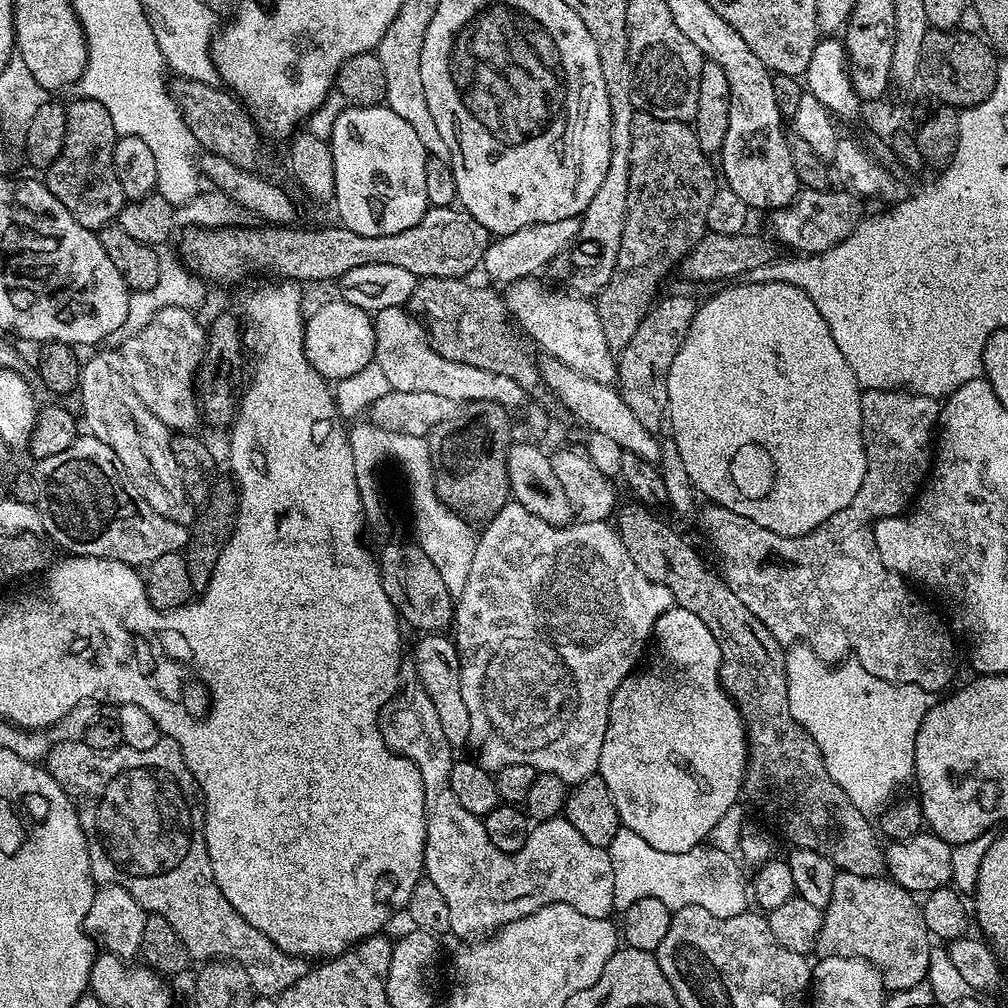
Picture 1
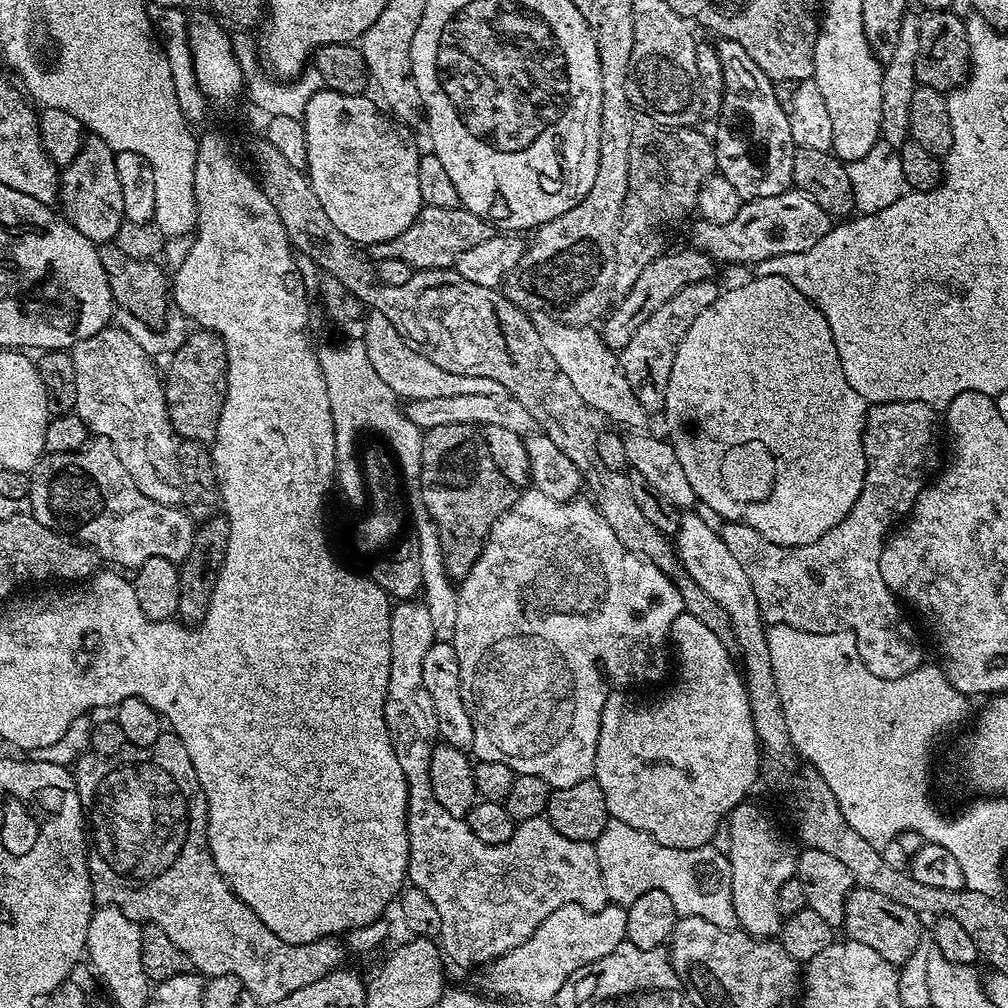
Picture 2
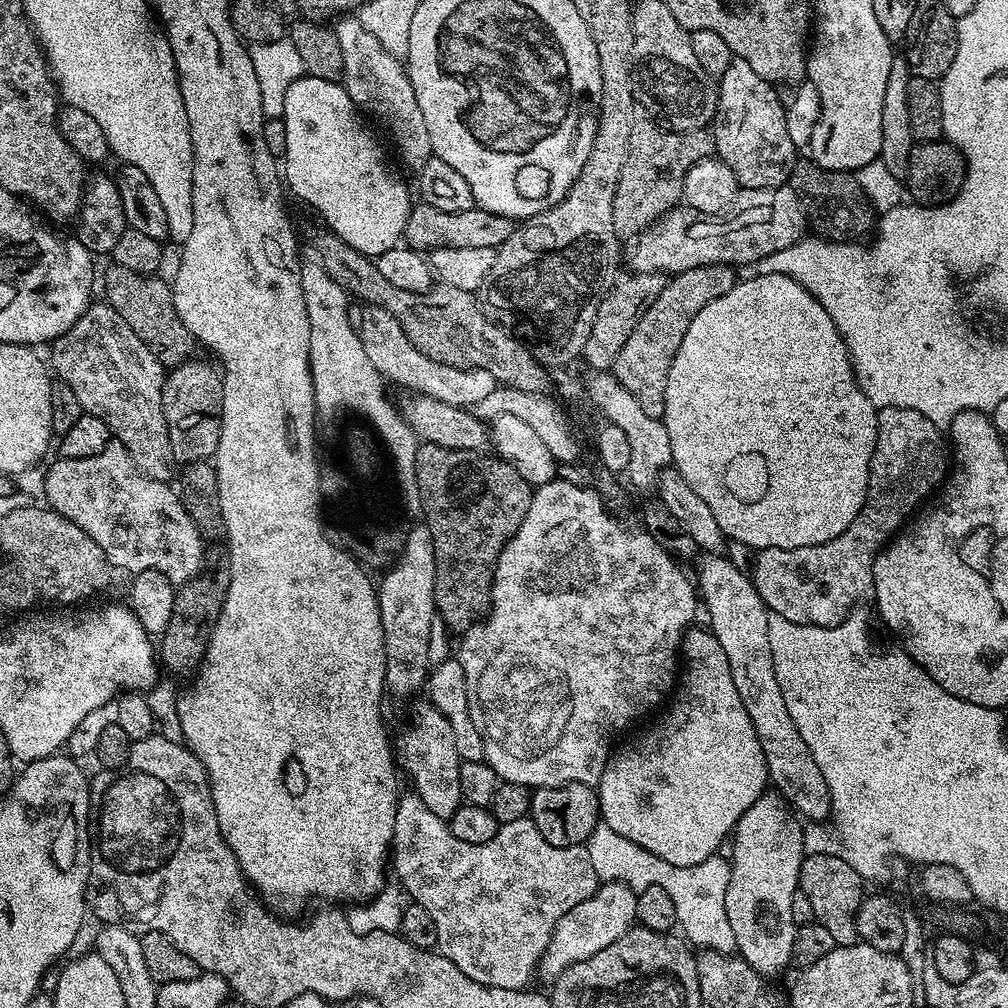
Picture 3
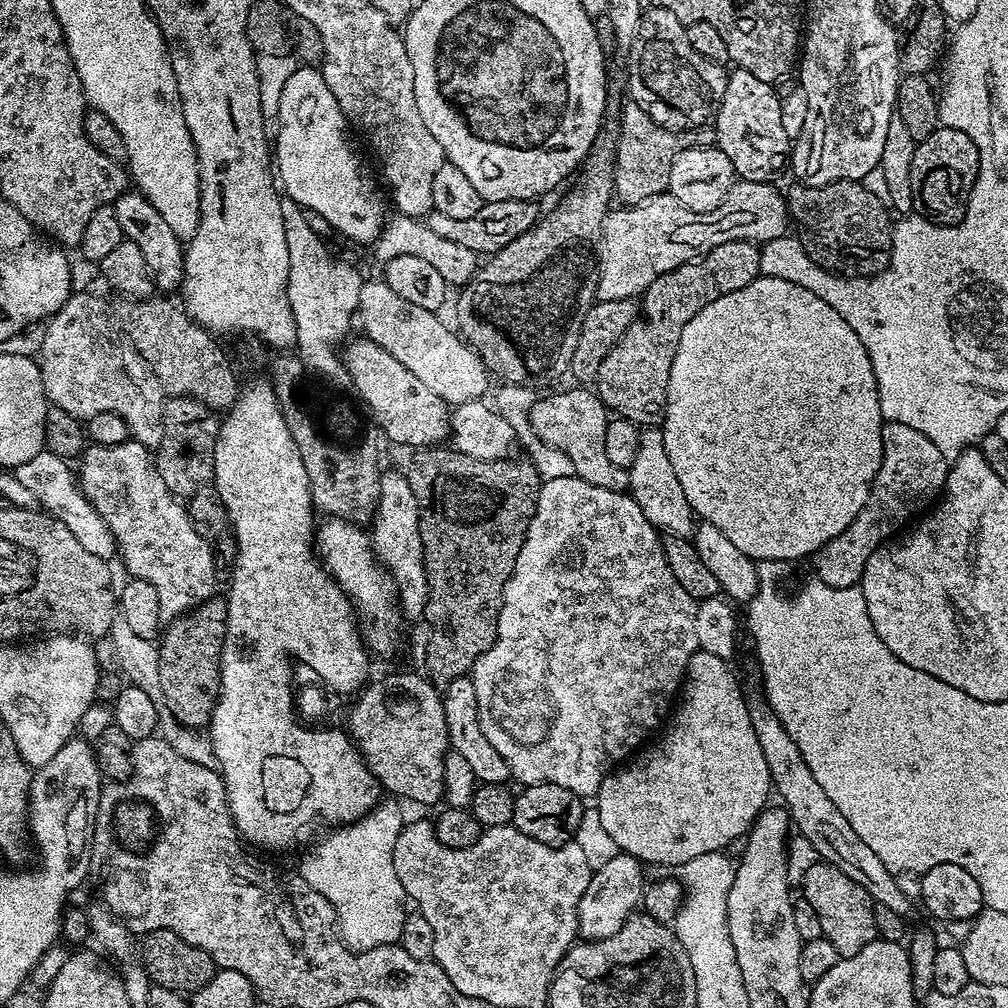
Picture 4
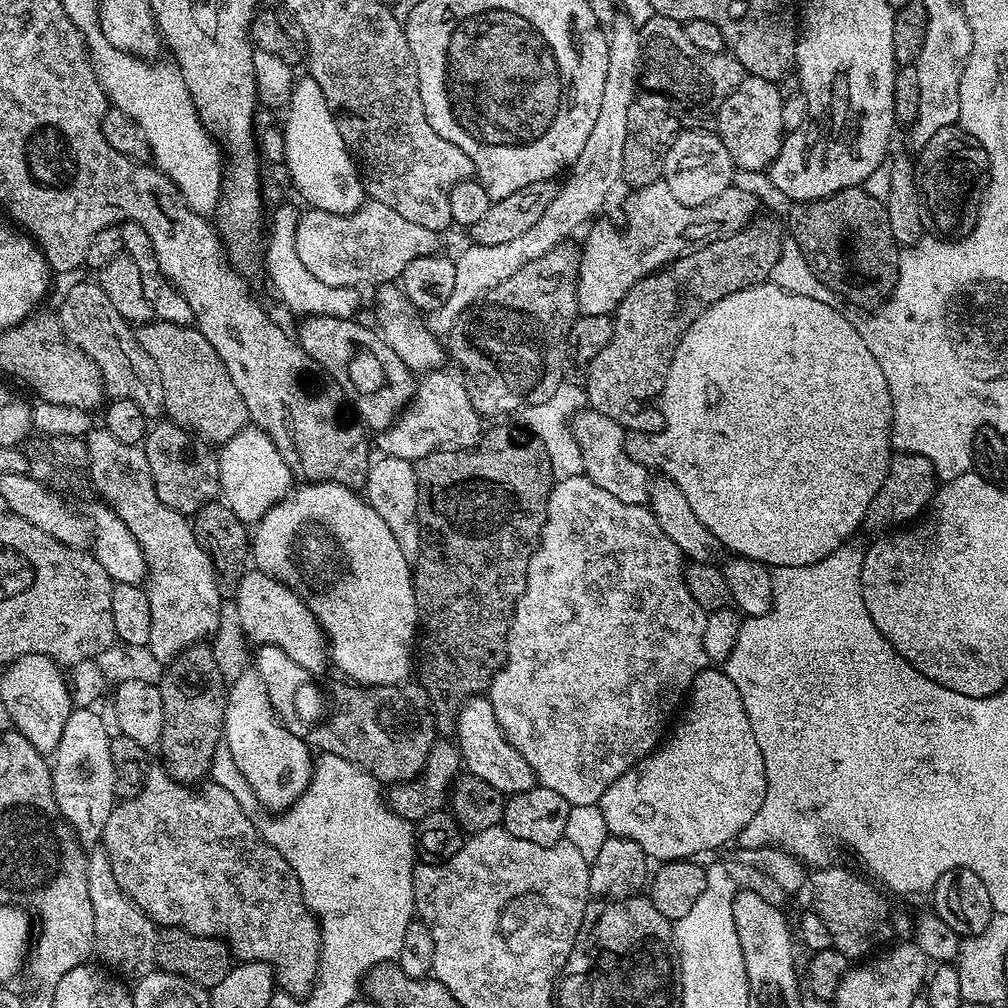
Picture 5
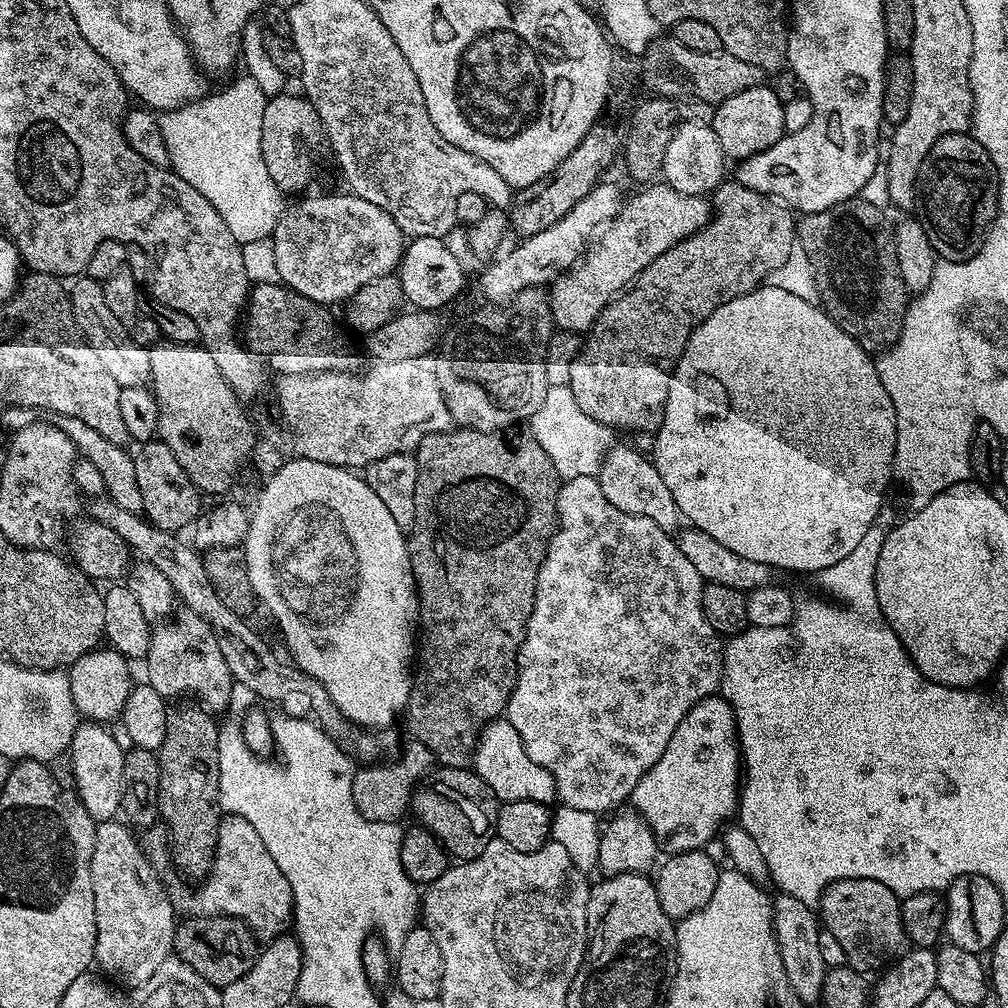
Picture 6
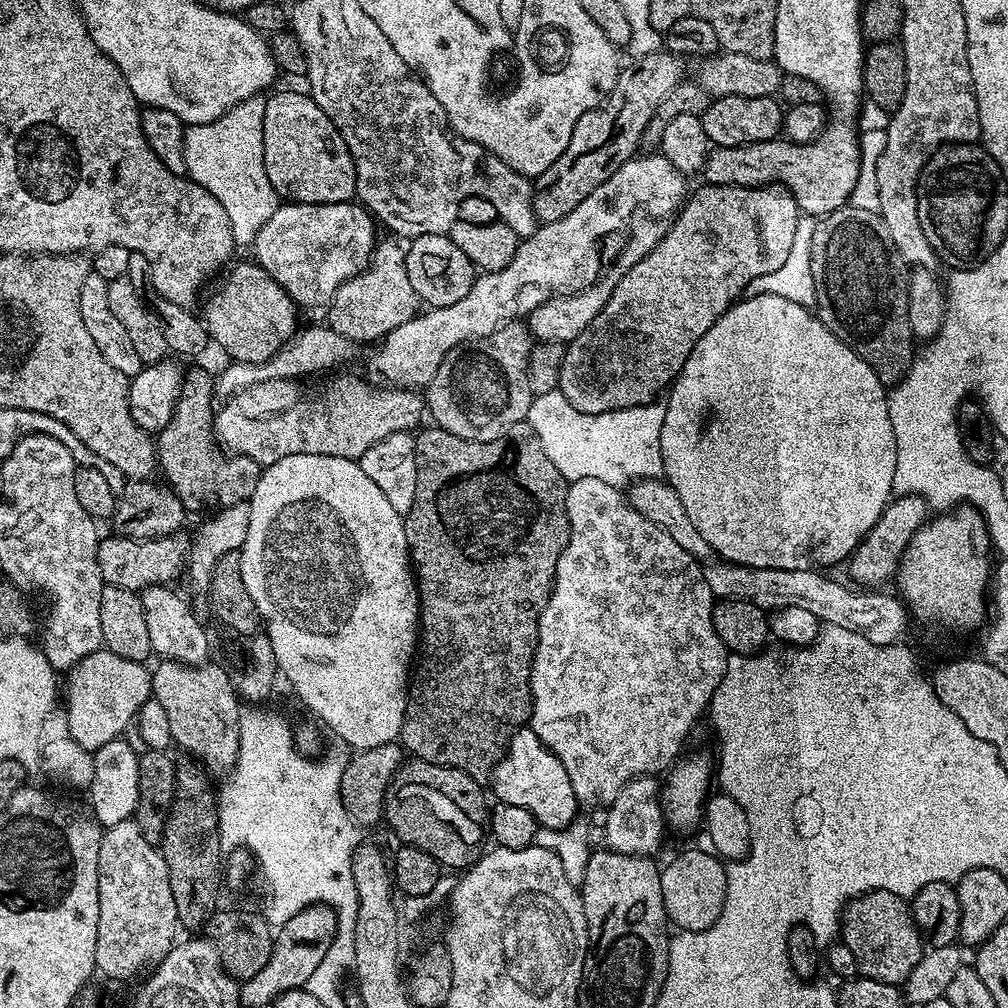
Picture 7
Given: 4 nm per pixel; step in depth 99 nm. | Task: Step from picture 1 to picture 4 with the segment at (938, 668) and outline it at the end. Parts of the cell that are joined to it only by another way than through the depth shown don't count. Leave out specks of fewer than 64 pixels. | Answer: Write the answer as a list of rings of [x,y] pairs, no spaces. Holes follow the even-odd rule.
[[[887,421],[882,430],[882,466],[874,478],[866,506],[858,510],[858,518],[854,518],[838,538],[816,553],[814,563],[818,579],[835,588],[857,587],[870,554],[891,541],[915,512],[923,513],[943,493],[949,467],[949,460],[926,434],[918,434],[918,430],[902,422]]]

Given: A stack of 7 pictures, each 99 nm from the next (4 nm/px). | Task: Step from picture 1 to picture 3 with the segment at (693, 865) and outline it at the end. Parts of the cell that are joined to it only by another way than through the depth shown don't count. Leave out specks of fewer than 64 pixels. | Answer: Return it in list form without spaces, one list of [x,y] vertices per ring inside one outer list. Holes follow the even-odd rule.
[[[603,822],[597,824],[592,831],[586,847],[590,854],[590,866],[594,866],[597,881],[629,886],[646,884],[662,886],[662,890],[666,890],[666,894],[670,894],[670,898],[674,901],[676,923],[683,939],[689,945],[700,950],[725,954],[735,949],[734,930],[728,928],[726,918],[726,898],[723,894],[708,896],[709,862],[698,862],[698,866],[670,866],[670,862],[650,854],[650,850],[642,850],[642,846],[630,842],[630,838],[622,838],[622,834],[616,834]]]

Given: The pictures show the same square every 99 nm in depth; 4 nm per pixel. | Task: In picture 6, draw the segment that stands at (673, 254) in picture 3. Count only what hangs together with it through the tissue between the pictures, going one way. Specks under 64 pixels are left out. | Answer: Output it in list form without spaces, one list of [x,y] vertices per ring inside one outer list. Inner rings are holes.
[[[652,182],[639,190],[641,192],[633,200],[631,197],[618,215],[599,233],[600,241],[597,244],[595,241],[585,251],[575,269],[563,276],[557,276],[551,285],[552,323],[559,331],[587,333],[598,318],[598,314],[602,314],[604,307],[611,300],[615,300],[635,280],[638,273],[646,270],[646,266],[650,266],[650,262],[654,262],[658,254],[666,254],[666,250],[670,250],[678,242],[690,238],[695,232],[705,228],[714,215],[713,205],[705,197],[682,194],[666,183]]]

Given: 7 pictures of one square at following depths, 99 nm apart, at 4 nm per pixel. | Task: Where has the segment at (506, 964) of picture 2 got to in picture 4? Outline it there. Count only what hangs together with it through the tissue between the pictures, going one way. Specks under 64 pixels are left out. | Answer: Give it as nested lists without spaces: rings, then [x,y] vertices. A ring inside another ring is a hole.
[[[617,851],[610,862],[593,871],[586,894],[582,894],[578,917],[578,932],[585,941],[610,938],[610,934],[616,934],[641,907],[646,887],[644,871],[646,868],[641,861],[622,851]]]

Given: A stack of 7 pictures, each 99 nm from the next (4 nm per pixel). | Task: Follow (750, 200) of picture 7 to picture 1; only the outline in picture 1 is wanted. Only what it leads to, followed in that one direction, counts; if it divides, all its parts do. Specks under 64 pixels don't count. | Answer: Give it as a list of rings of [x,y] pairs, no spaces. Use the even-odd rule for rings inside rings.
[[[668,296],[665,300],[662,300],[662,298],[657,299],[642,318],[642,322],[638,322],[638,330],[634,334],[634,338],[630,338],[630,342],[626,342],[626,346],[619,349],[618,391],[621,398],[625,400],[626,406],[634,414],[634,418],[638,418],[638,422],[642,422],[642,426],[646,428],[656,430],[659,429],[660,423],[662,425],[665,423],[668,411],[668,375],[670,374],[670,366],[686,338],[688,327],[694,318],[697,307],[697,301],[692,301],[688,296]]]

